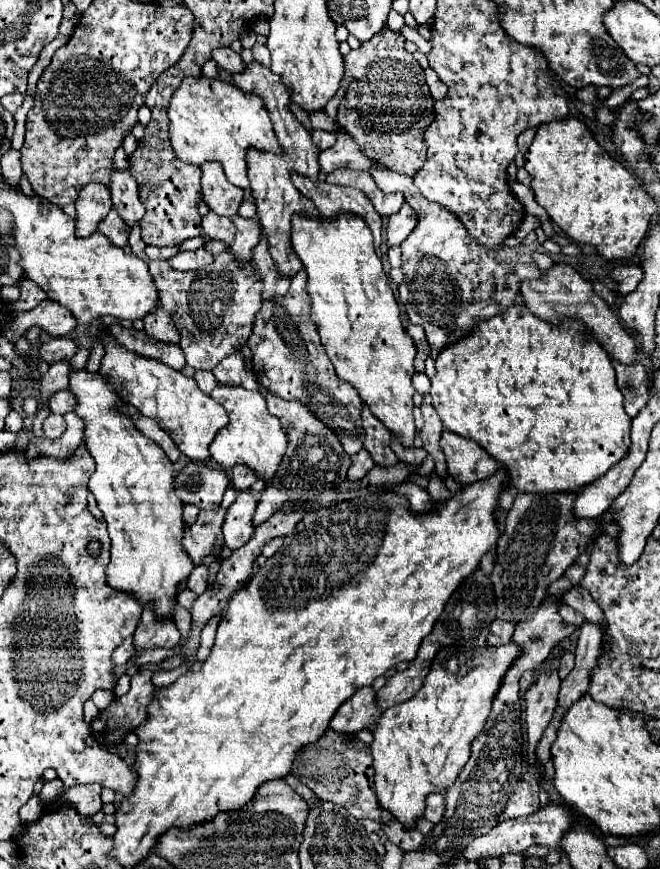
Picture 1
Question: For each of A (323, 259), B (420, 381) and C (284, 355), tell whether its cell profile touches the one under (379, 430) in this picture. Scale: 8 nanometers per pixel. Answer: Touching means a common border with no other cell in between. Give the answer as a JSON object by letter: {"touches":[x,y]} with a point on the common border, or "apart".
{"A":{"touches":[378,419]},"B":"apart","C":{"touches":[362,426]}}

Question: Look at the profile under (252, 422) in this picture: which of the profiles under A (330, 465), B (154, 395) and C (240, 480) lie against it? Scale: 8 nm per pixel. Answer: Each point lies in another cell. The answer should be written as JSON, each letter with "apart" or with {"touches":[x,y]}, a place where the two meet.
{"A":{"touches":[282,430]},"B":{"touches":[221,428]},"C":{"touches":[247,467]}}

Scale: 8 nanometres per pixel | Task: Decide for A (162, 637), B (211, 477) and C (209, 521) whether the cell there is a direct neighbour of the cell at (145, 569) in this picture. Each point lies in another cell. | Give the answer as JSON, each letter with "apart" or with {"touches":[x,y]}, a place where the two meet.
{"A":{"touches":[156,616]},"B":{"touches":[174,490]},"C":{"touches":[185,549]}}

